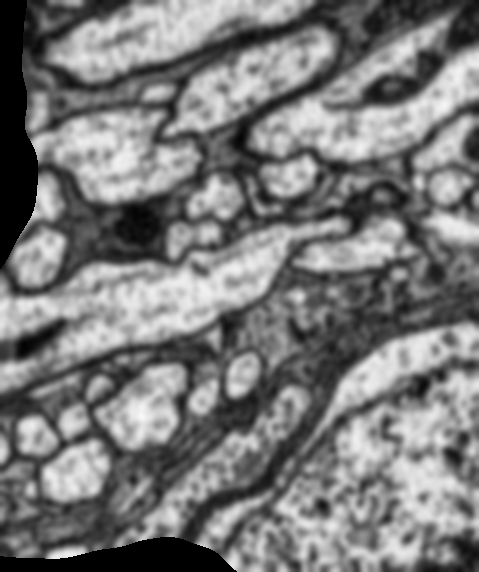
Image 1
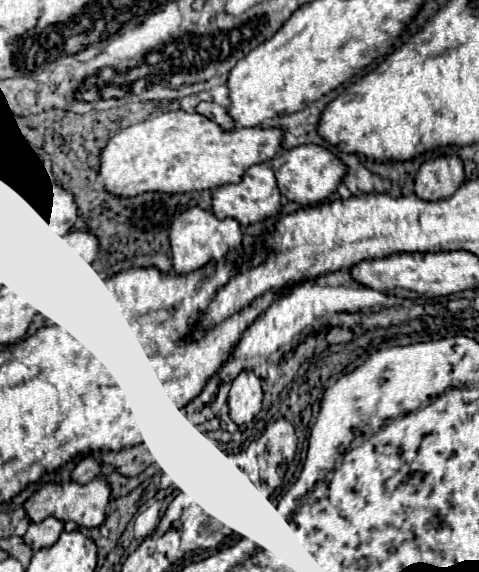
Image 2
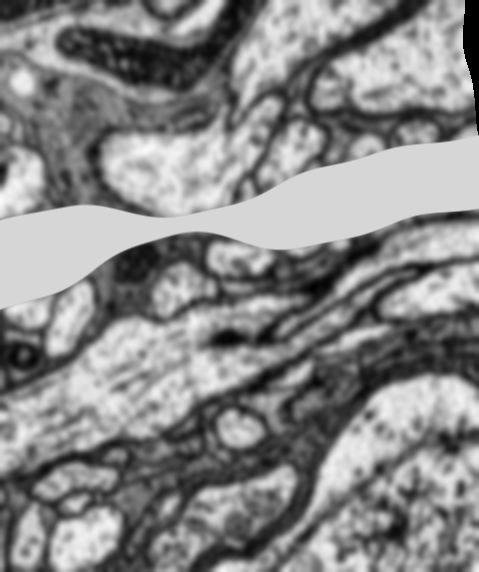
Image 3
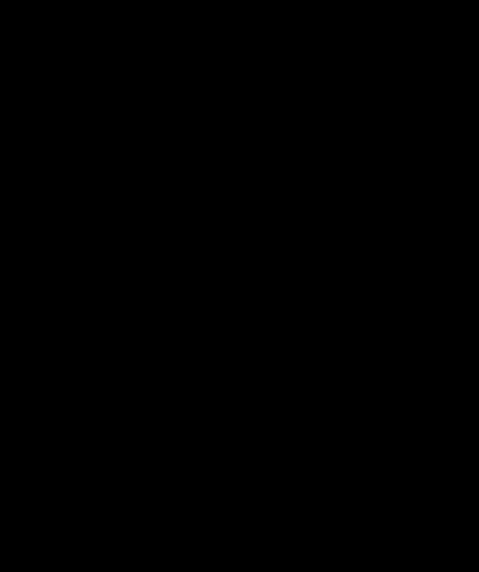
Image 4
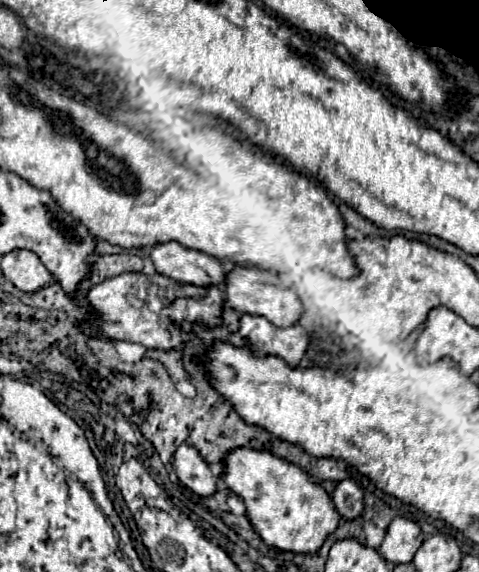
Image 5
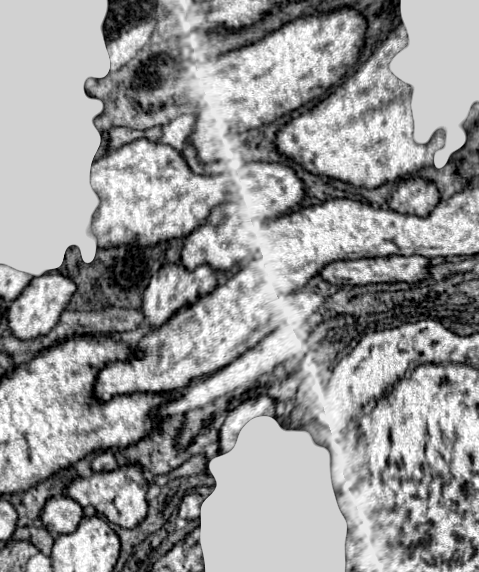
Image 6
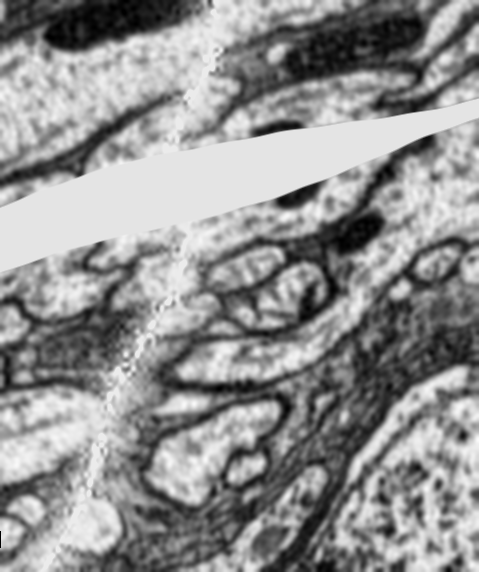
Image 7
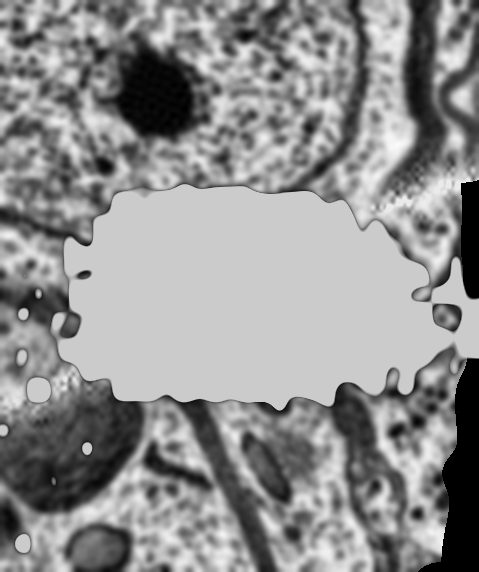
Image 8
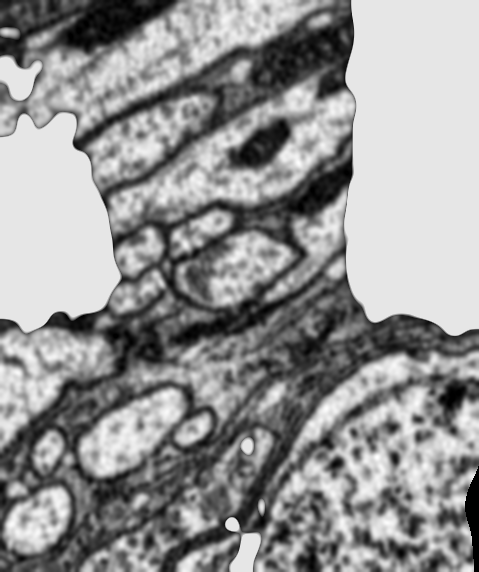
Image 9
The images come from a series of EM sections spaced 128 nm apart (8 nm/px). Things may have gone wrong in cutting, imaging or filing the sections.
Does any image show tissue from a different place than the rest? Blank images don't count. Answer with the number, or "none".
8

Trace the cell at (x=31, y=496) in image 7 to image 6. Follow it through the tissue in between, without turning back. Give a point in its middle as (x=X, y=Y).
(x=60, y=517)

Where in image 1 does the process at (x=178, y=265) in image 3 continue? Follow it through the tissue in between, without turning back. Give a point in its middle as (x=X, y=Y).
(x=181, y=235)

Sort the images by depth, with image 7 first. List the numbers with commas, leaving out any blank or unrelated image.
7, 9, 5, 1, 6, 2, 3

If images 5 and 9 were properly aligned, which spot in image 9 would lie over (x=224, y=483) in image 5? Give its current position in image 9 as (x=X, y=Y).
(x=167, y=429)

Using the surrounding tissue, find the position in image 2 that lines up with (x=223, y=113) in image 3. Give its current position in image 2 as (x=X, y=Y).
(x=239, y=105)

